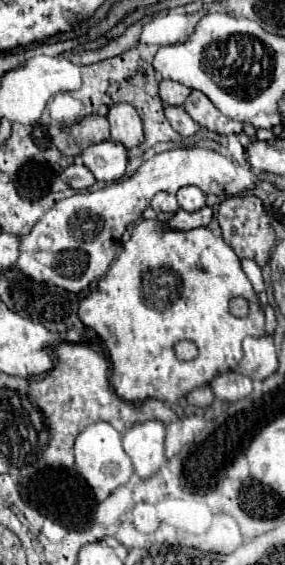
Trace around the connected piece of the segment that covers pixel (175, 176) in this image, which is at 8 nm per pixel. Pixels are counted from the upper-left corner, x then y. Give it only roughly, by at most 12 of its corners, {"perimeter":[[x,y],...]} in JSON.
{"perimeter":[[181,147],[133,177],[61,199],[21,241],[17,269],[79,293],[103,277],[155,193],[259,183]]}

